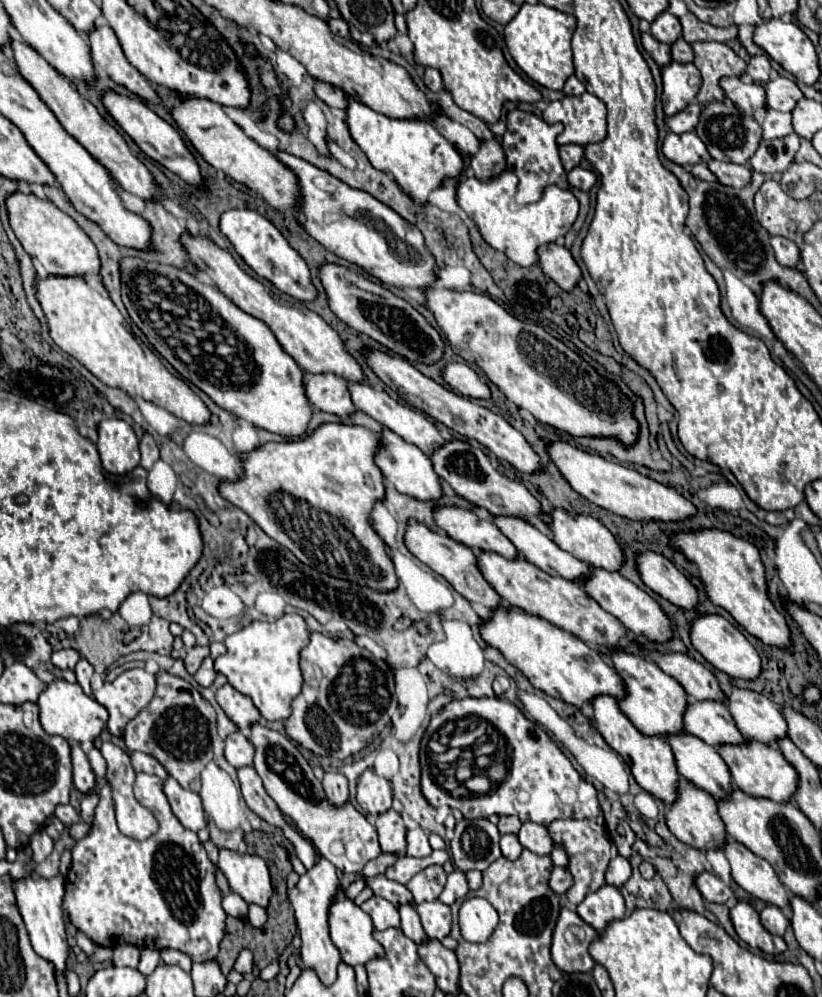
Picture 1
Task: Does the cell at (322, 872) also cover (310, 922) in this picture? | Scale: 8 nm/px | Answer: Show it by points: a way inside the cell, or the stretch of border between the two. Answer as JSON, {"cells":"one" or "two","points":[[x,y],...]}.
{"cells":"one","points":[[316,921]]}

